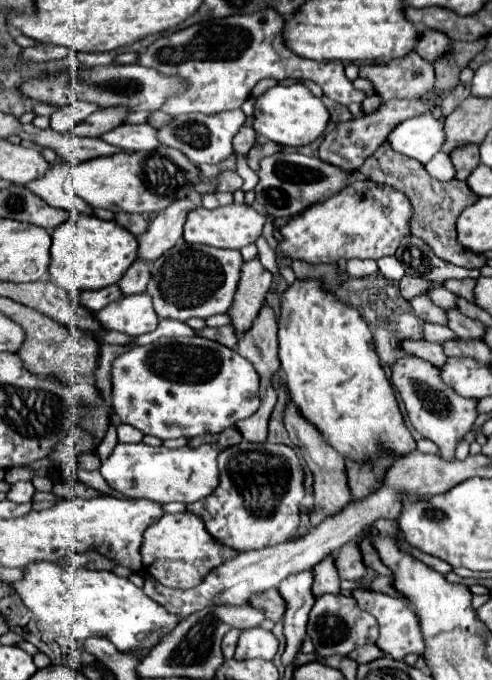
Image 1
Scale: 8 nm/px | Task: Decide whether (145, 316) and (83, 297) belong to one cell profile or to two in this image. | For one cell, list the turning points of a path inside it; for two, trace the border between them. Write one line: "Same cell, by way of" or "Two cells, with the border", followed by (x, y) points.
Two cells, with the border (95, 313), (99, 312), (102, 308), (108, 307), (108, 304), (111, 304), (112, 302), (115, 302), (116, 300), (123, 298), (123, 295)

